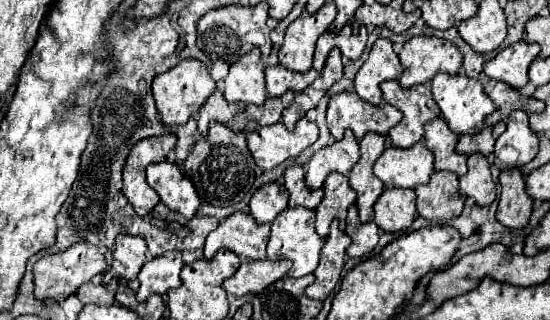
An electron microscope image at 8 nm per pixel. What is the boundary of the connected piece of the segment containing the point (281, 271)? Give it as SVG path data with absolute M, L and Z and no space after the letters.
M242 260L240 268L234 276L230 276L222 288L228 294L234 296L246 296L246 294L258 294L264 288L268 288L272 282L284 278L290 270L288 260Z

